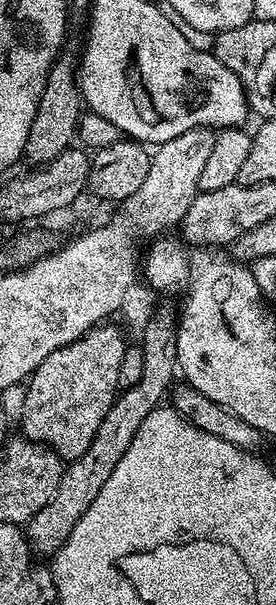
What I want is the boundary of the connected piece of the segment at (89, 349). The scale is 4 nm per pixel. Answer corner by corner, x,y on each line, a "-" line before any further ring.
100,323
73,343
48,355
31,374
26,386
22,436
46,445
67,463
85,455
97,435
97,427
101,427
101,419
105,419
120,392
117,371
127,348
128,342
123,342
122,335
111,323

